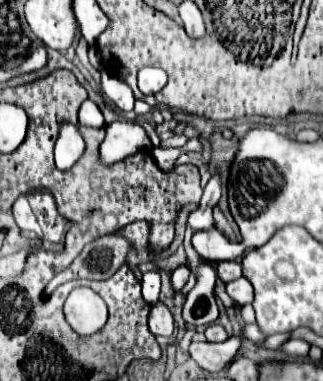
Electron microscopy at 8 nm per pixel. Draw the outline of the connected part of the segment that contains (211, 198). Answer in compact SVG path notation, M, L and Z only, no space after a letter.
M215 171L215 175L209 179L209 183L207 183L205 191L203 191L201 203L205 201L211 207L215 207L219 203L219 199L221 199L221 171Z

